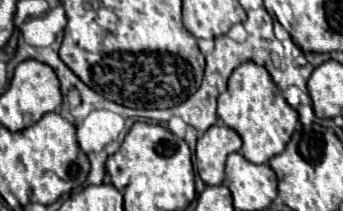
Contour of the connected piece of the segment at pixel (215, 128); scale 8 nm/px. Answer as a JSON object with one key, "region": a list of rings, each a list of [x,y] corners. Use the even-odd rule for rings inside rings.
{"region":[[[212,125],[196,145],[196,169],[206,185],[220,185],[224,181],[224,163],[230,153],[242,147],[240,135],[226,125]]]}

